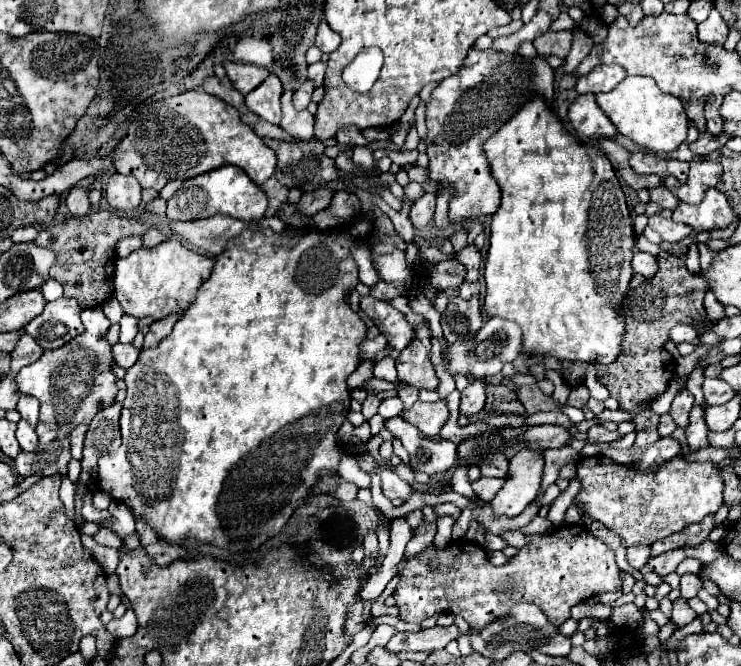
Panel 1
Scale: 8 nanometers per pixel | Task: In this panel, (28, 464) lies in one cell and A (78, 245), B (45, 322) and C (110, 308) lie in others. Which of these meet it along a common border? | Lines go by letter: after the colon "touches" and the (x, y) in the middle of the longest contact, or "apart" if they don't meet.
A: touches (91, 307)
B: touches (73, 338)
C: touches (106, 315)

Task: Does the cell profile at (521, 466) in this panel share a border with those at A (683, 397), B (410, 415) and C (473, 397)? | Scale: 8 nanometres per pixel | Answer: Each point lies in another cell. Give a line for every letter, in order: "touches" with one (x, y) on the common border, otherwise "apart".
A: apart
B: apart
C: apart

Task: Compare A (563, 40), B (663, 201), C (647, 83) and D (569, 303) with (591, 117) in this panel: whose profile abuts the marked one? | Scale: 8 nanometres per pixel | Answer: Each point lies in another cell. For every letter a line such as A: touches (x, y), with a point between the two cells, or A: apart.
A: apart
B: apart
C: touches (606, 114)
D: touches (577, 136)

